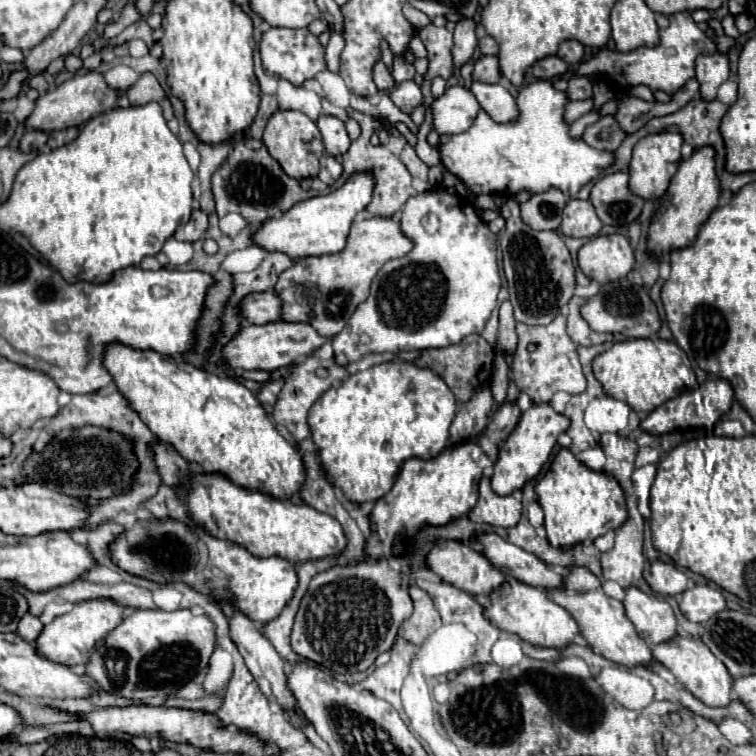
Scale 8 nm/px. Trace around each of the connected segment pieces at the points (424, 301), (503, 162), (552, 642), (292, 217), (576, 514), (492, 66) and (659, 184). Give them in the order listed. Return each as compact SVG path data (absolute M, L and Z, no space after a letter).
M431 188L417 194L405 202L401 212L401 230L411 238L413 248L407 256L395 258L379 270L371 282L371 292L365 302L361 302L347 322L347 326L333 338L335 360L343 366L357 362L367 352L403 352L403 350L427 350L445 348L461 342L469 334L481 334L493 308L497 306L497 292L501 288L497 254L495 254L495 234L489 232L487 224L477 216L475 208L447 190Z
M535 80L523 86L517 96L519 118L511 124L497 124L485 110L479 110L473 126L461 134L441 136L439 156L443 166L453 172L473 194L513 196L519 190L541 194L549 188L559 188L567 198L577 198L577 192L605 168L615 162L609 150L597 150L569 134L569 124L563 118L569 96L557 90L549 80Z
M507 580L501 588L497 588L491 594L491 600L493 600L493 606L489 610L485 610L485 616L497 628L501 628L509 634L517 634L523 642L527 642L531 646L563 650L573 642L573 638L577 634L581 634L579 624L573 620L573 616L565 608L555 604L551 598L547 598L545 590L541 590L541 588L527 586L517 580L513 580L513 582Z
M353 174L339 190L327 194L327 196L313 196L309 200L297 202L291 210L283 212L283 216L267 218L259 226L259 230L253 234L253 244L263 246L263 250L281 252L289 258L305 258L305 256L323 256L323 254L335 254L343 250L347 242L347 234L351 228L353 218L365 210L365 206L371 202L373 194L373 176L369 174Z
M567 448L559 450L549 472L537 482L535 494L545 514L543 526L547 530L547 540L559 550L569 550L585 540L595 540L627 520L625 496L619 482L605 472L583 466Z
M481 56L475 62L475 66L473 66L473 80L495 84L495 82L499 82L499 78L501 78L501 72L499 72L497 56Z
M661 132L661 134L651 134L651 136L641 138L633 148L633 158L629 164L631 192L639 194L643 200L661 198L667 192L669 182L679 168L681 144L683 144L683 136L679 132Z

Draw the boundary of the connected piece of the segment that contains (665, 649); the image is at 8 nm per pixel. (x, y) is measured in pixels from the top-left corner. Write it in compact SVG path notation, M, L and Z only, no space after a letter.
M675 636L671 642L653 646L653 658L661 662L667 670L671 670L675 678L707 706L727 706L731 702L733 676L729 674L727 666L703 642L693 642L689 638Z

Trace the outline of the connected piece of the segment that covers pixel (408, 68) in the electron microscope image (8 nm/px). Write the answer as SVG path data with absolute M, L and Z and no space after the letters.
M397 56L395 60L393 60L393 78L395 78L395 82L399 84L399 82L403 82L403 80L411 80L413 76L415 76L415 68L413 68L413 64L407 64L405 60L403 60L403 56Z

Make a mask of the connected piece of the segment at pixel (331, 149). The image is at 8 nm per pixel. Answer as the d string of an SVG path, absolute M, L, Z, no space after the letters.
M321 116L317 120L317 126L319 126L319 132L323 136L323 146L325 146L325 152L329 156L341 156L349 150L349 136L347 136L347 130L345 130L345 124L339 120L339 118L333 118L333 116Z

